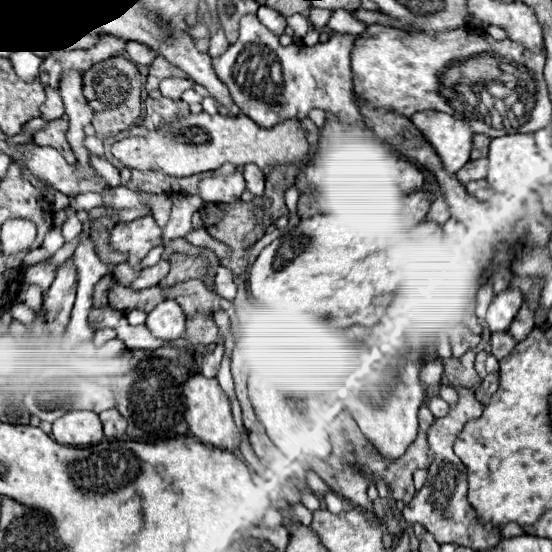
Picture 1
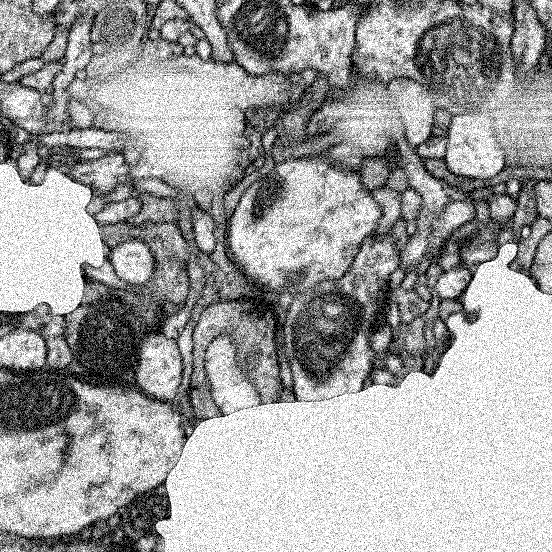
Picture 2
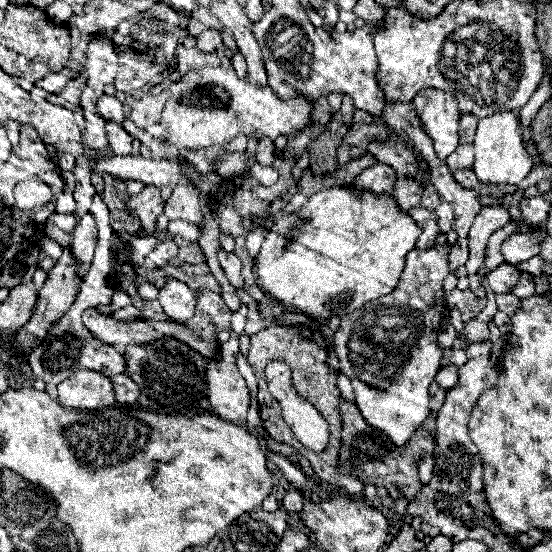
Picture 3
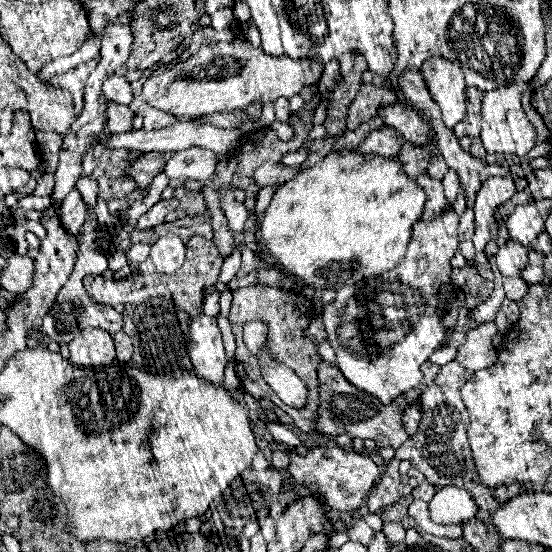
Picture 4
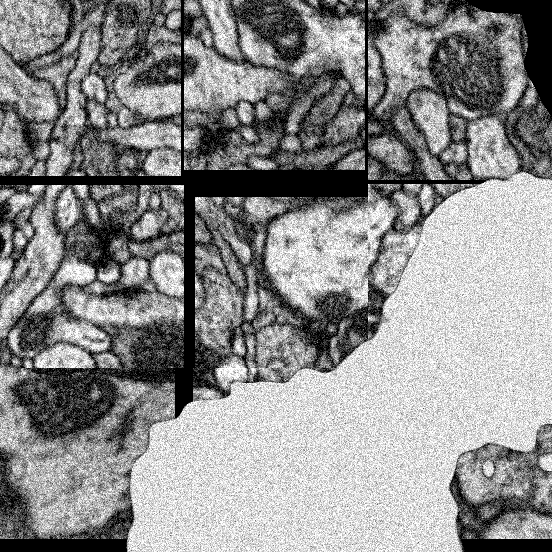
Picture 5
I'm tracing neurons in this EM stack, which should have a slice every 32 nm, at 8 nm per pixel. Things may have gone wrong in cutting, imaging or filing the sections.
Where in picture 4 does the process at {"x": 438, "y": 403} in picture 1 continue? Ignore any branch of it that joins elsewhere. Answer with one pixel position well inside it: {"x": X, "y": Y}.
{"x": 445, "y": 355}

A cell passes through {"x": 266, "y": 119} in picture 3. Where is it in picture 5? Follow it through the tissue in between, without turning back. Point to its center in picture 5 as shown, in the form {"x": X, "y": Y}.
{"x": 172, "y": 80}

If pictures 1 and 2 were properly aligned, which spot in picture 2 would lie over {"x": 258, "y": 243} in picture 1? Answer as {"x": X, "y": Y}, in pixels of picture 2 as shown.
{"x": 239, "y": 186}

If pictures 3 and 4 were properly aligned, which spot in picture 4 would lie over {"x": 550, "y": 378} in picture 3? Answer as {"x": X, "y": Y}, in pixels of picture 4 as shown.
{"x": 551, "y": 361}

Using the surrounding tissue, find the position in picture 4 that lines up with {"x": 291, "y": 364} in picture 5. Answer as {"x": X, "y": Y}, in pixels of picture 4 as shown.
{"x": 271, "y": 329}

